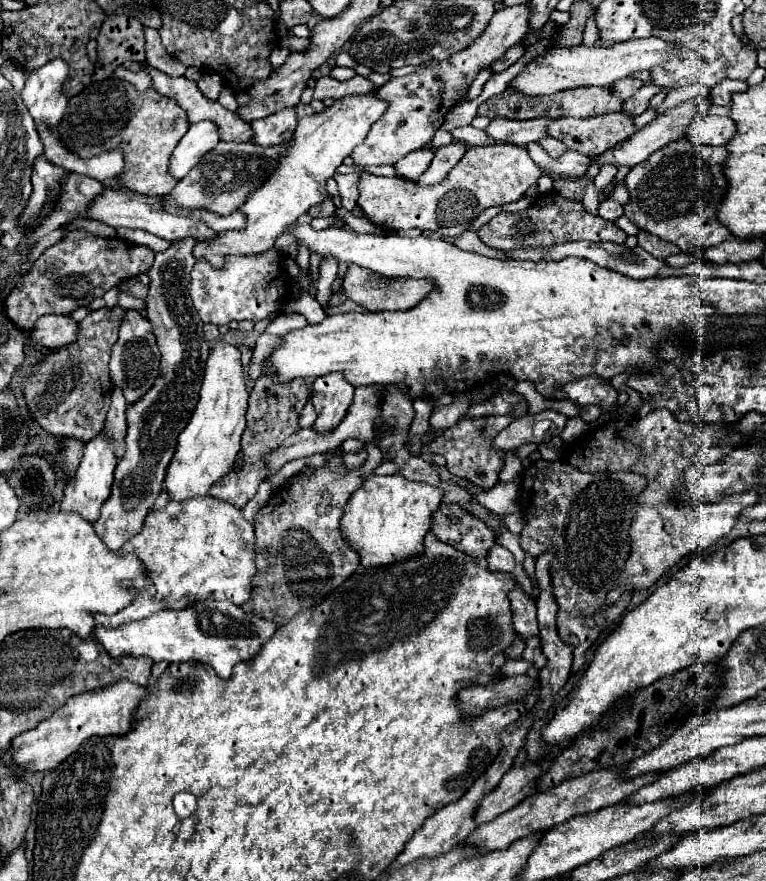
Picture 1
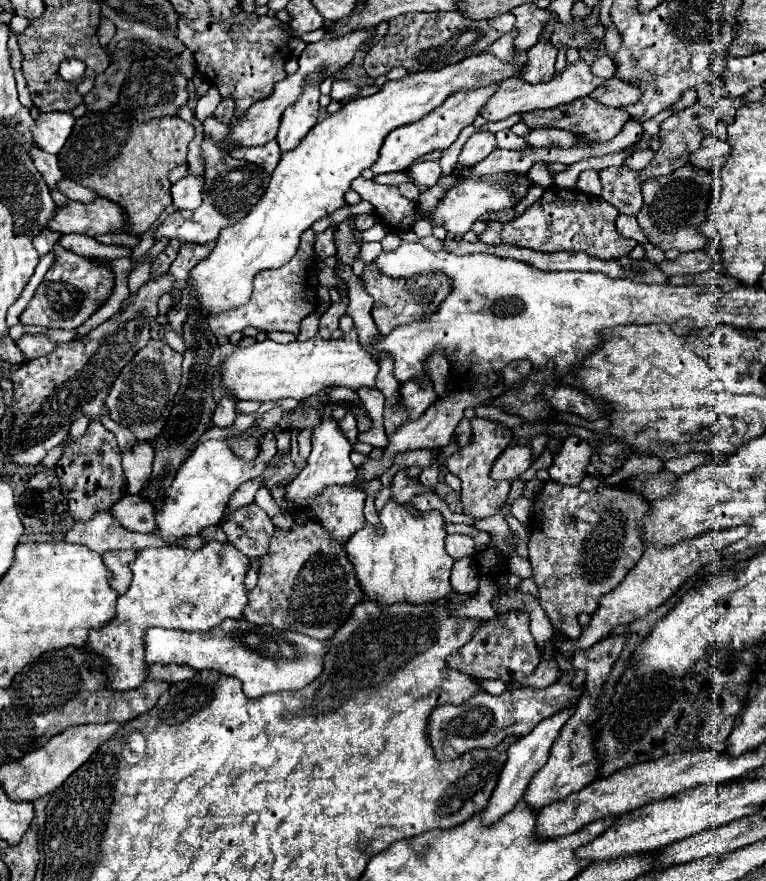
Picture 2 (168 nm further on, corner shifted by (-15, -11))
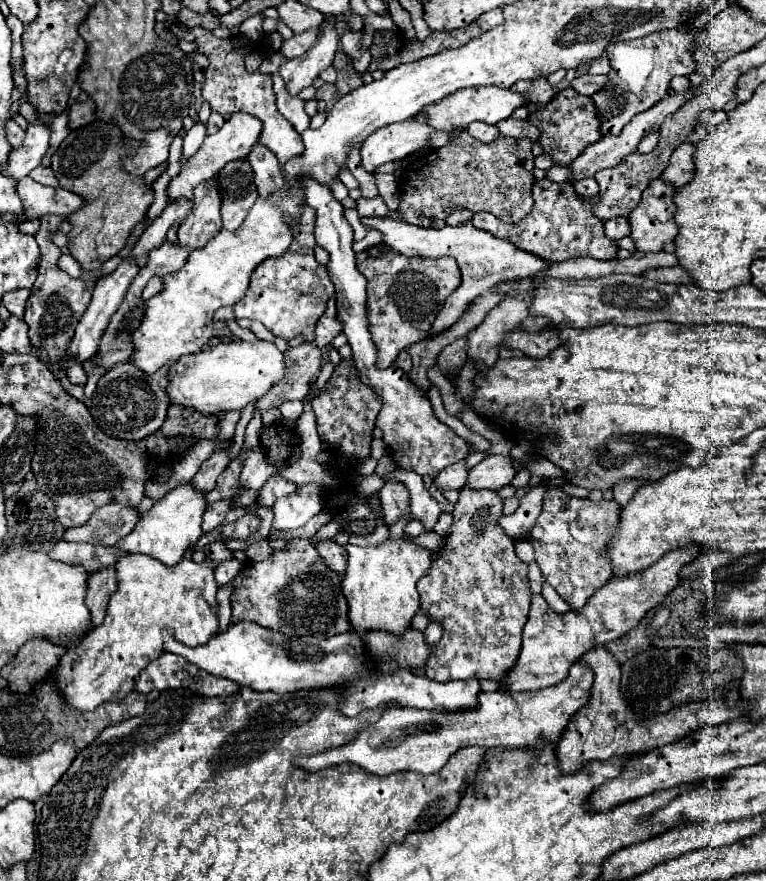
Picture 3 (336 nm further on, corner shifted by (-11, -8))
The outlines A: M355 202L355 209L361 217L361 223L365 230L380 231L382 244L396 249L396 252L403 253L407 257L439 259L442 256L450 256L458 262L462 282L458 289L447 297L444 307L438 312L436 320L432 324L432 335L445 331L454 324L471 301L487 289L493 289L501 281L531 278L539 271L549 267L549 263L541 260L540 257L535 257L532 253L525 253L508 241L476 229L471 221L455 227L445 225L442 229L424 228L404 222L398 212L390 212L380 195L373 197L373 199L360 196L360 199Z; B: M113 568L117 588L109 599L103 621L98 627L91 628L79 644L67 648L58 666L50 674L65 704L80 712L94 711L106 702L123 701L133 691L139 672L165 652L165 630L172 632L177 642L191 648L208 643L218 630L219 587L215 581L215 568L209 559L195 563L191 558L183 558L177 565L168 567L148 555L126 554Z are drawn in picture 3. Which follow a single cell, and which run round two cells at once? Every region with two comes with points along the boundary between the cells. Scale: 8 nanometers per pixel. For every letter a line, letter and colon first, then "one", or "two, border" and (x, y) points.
A: two, border (361, 217), (390, 216), (401, 220)
B: one

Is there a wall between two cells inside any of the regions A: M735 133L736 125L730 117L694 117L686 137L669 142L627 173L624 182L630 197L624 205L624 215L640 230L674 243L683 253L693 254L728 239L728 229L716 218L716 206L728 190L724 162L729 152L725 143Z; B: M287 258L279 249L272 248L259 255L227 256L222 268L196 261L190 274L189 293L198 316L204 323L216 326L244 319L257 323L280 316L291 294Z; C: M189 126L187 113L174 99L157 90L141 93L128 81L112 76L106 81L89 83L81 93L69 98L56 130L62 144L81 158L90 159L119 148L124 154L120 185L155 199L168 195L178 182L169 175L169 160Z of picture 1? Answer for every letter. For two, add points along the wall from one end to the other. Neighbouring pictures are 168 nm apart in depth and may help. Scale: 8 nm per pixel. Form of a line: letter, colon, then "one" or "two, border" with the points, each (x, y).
A: two, border (685, 137), (696, 145), (724, 146)
B: one
C: one

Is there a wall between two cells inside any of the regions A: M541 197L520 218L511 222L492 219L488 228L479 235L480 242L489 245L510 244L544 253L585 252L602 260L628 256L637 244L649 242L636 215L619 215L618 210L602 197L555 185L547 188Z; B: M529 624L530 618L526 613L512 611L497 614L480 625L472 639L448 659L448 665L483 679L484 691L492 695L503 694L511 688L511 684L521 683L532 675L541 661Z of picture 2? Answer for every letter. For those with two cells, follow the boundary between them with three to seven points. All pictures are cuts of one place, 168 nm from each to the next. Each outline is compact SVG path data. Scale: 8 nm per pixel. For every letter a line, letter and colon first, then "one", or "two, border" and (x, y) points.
A: two, border (618, 214), (614, 221), (615, 227), (625, 237), (633, 239), (637, 243)
B: two, border (484, 680), (486, 678), (498, 678), (510, 684)

